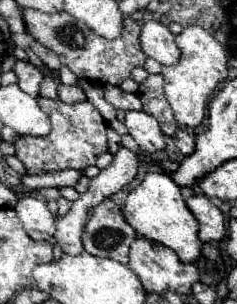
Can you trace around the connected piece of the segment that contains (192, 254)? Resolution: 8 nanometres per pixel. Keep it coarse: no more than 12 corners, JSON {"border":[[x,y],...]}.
{"border":[[146,174],[124,218],[180,260],[201,254],[198,220],[168,174]]}

